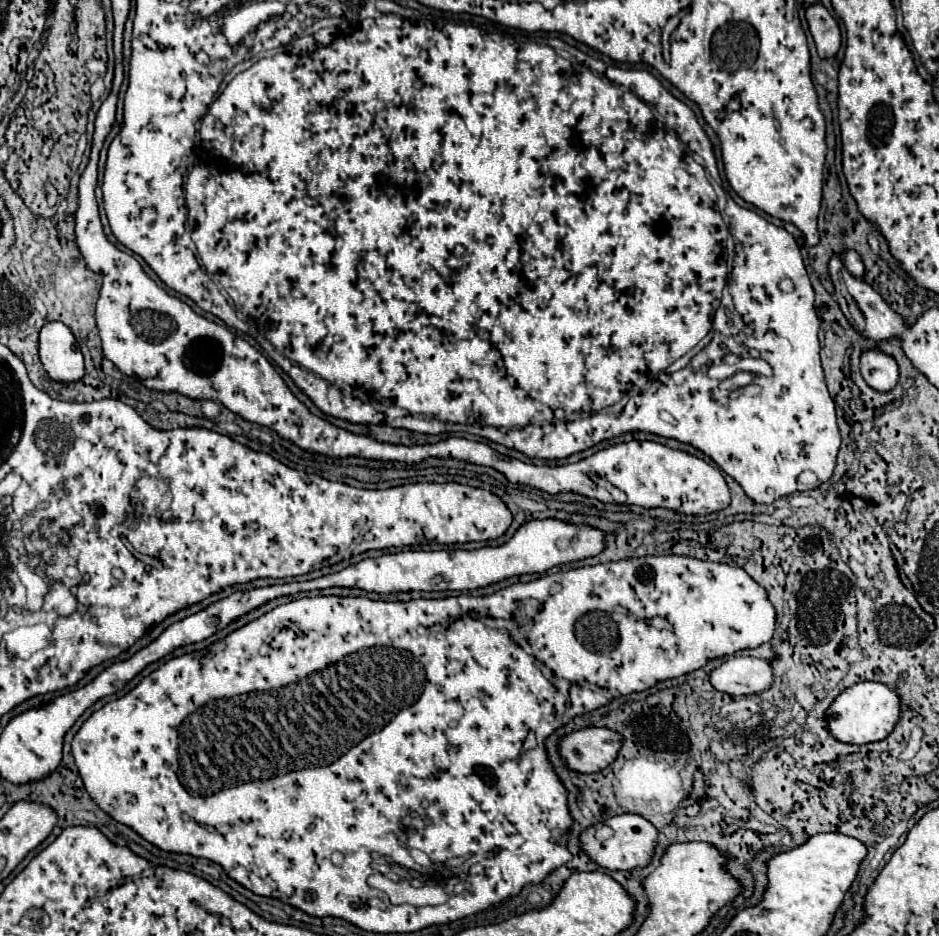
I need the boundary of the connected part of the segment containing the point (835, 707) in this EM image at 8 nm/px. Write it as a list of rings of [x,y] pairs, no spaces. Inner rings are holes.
[[[858,682],[842,690],[826,710],[828,732],[844,744],[868,744],[884,740],[900,718],[900,698],[880,682]]]

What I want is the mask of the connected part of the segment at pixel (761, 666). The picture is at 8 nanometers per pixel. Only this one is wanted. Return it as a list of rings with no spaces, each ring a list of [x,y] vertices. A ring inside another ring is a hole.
[[[730,656],[710,672],[716,690],[730,696],[758,694],[772,684],[772,668],[766,660],[752,656]]]

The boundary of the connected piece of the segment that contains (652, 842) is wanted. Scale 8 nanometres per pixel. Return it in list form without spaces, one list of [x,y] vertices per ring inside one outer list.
[[[618,814],[618,816],[604,820],[602,826],[612,830],[610,838],[596,838],[594,826],[586,828],[580,834],[580,848],[586,852],[586,856],[590,856],[590,860],[594,860],[594,864],[598,864],[606,870],[634,870],[634,868],[642,868],[650,862],[650,858],[654,854],[658,830],[646,818],[642,818],[638,814]]]

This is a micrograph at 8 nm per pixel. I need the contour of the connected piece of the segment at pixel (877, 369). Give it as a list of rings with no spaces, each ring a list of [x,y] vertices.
[[[866,350],[860,358],[860,372],[868,386],[878,392],[888,392],[896,386],[898,380],[898,364],[892,356],[880,350]]]

